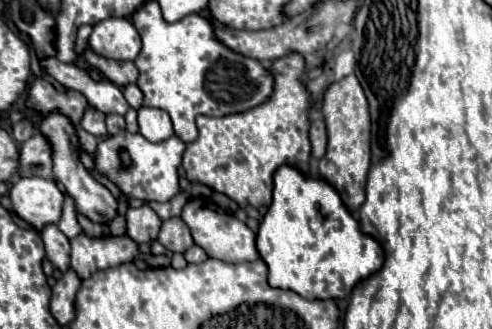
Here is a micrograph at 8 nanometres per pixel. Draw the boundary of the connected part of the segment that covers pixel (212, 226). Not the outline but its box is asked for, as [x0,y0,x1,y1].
[181,198,259,262]

